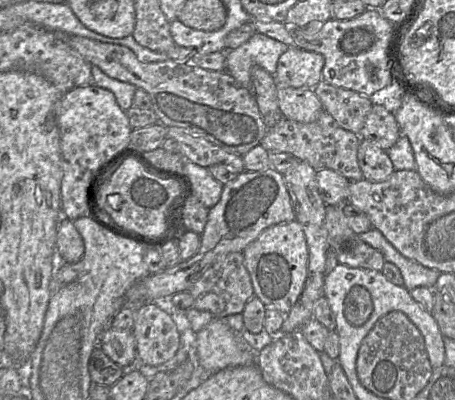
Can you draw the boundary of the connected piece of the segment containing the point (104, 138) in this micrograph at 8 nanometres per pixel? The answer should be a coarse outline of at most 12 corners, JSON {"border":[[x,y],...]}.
{"border":[[93,83],[58,107],[61,213],[94,216],[98,179],[132,128]]}

